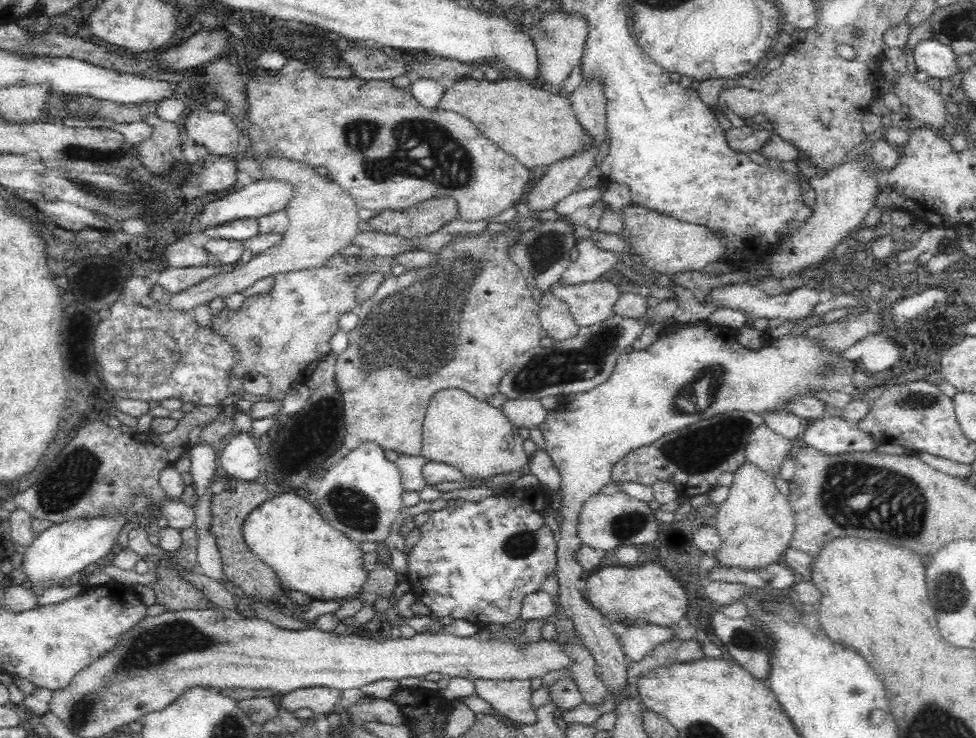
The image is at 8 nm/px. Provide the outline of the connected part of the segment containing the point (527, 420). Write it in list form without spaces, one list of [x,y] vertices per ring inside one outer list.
[[[518,396],[518,398],[508,399],[502,410],[508,415],[508,418],[517,426],[526,428],[538,427],[538,424],[544,420],[547,410],[542,406],[538,398],[528,398],[527,396]]]

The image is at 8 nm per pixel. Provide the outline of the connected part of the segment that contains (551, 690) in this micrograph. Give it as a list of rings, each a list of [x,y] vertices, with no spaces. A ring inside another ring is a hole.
[[[572,673],[558,674],[548,684],[548,704],[559,707],[563,711],[576,709],[584,702],[582,692]]]

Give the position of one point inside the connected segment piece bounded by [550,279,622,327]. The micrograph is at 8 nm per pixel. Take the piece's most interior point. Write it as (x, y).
(591, 302)

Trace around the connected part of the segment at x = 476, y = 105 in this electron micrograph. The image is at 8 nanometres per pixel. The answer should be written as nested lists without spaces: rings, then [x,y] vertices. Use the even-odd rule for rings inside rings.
[[[500,78],[493,83],[487,81],[486,79],[480,80],[456,80],[456,83],[450,90],[446,90],[444,92],[444,98],[442,98],[442,102],[440,102],[440,109],[442,110],[450,110],[456,112],[457,114],[462,114],[462,116],[466,118],[470,118],[470,121],[482,131],[486,137],[492,140],[503,152],[506,152],[509,156],[512,156],[520,165],[525,166],[527,169],[533,171],[533,167],[535,166],[550,166],[556,164],[556,162],[562,162],[562,160],[572,160],[572,158],[576,158],[578,154],[586,154],[588,150],[596,150],[598,144],[598,139],[593,134],[590,134],[586,131],[586,128],[581,126],[581,123],[578,121],[577,116],[574,113],[574,110],[571,106],[570,100],[568,97],[560,93],[556,90],[551,90],[547,88],[538,88],[529,84],[528,82],[520,81],[516,78]]]

